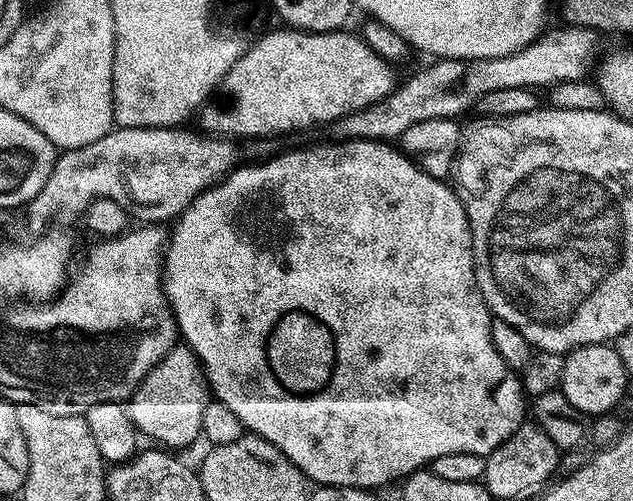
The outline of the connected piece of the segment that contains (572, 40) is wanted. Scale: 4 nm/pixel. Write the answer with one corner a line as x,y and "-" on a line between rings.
572,24
566,30
547,32
530,46
514,54
498,58
442,58
430,61
430,66
413,74
405,83
398,85
383,100
363,108
359,112
345,114
331,123
333,138
354,142
366,138
372,142
399,140
407,128
423,120
436,118
456,119
464,110
472,111
483,95
499,88
547,88
555,82
582,80
585,68
593,56
594,35
588,29

